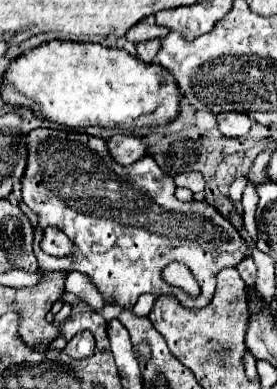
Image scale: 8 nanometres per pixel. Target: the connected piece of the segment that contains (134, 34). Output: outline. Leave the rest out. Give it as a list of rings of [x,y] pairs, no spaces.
[[[145,16],[133,28],[129,28],[125,38],[133,44],[139,44],[139,42],[147,42],[147,40],[153,40],[153,38],[163,38],[167,34],[169,34],[167,28],[157,28],[153,16]]]

